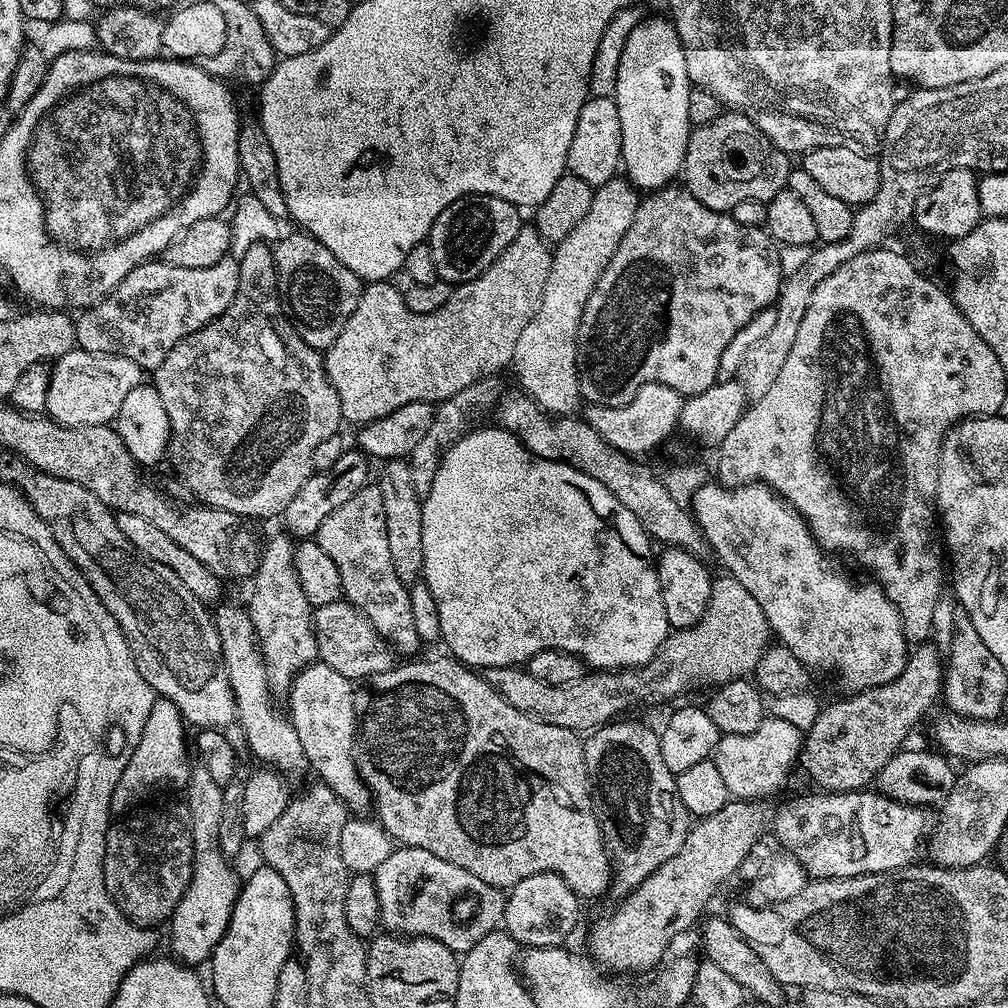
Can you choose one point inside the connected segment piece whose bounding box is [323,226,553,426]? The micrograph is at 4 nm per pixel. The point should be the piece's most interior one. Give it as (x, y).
(387, 356)

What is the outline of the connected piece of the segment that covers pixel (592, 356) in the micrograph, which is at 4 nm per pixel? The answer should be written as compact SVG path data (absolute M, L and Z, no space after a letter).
M673 182L666 188L655 189L641 199L634 214L634 222L630 222L630 230L626 230L622 242L618 242L614 258L610 258L602 278L594 286L590 302L586 302L576 343L578 346L576 373L580 376L581 397L588 404L617 408L628 404L630 398L634 398L634 394L638 394L638 390L647 384L665 384L678 390L685 398L696 396L711 384L717 383L721 375L720 360L724 357L726 346L730 346L730 342L735 340L738 330L742 330L742 326L746 326L746 322L750 322L762 309L775 305L776 299L780 297L780 286L784 282L784 277L784 273L780 271L780 248L763 227L742 226L731 214L715 212L702 206L702 202L698 202L698 198L694 198L694 194L690 194L690 190L679 183Z

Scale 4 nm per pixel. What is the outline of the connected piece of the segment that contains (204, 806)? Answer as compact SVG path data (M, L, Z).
M193 767L186 795L188 795L188 812L186 819L188 829L192 831L192 841L194 842L194 866L192 867L192 877L190 886L186 886L186 894L178 902L178 906L172 912L170 925L172 924L172 952L179 963L189 966L200 966L200 963L207 961L211 957L214 946L226 934L226 926L230 922L230 914L234 910L234 902L240 894L242 887L241 877L236 877L236 872L231 868L229 857L225 856L224 851L218 846L218 825L222 819L222 794L224 785L214 782L214 777L204 768Z

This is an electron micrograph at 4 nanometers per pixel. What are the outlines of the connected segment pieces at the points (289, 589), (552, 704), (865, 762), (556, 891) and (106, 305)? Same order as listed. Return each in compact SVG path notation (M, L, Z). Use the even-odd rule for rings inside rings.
M272 536L263 541L260 564L256 567L256 589L246 603L246 611L256 631L256 642L268 675L268 687L273 693L284 694L292 686L292 677L317 659L316 631L312 629L313 606L306 602L302 582L298 582L298 570L294 568L296 544L293 537Z
M721 574L713 579L706 614L694 626L673 631L660 648L659 654L642 668L600 670L595 674L584 675L581 680L576 680L573 684L547 684L536 680L534 674L530 674L520 666L486 668L483 669L482 675L489 686L498 690L498 694L502 694L506 702L510 702L510 706L550 726L562 726L577 734L587 734L615 721L631 704L636 704L639 700L672 700L675 696L690 691L691 688L702 687L703 684L719 686L727 684L729 680L751 677L755 673L758 662L764 657L764 651L770 647L772 639L772 630L766 622L766 614L762 614L762 606L758 606L758 598L754 598L754 594L750 594L750 590L746 590L746 586L742 586L742 582L738 582L733 576Z
M920 642L915 645L908 653L908 661L904 667L904 672L898 678L894 678L889 682L889 684L883 684L877 688L865 688L863 690L853 691L851 694L848 694L848 697L845 700L836 700L833 704L825 703L820 709L818 718L814 722L814 726L810 726L806 730L806 735L802 740L802 747L800 750L800 758L798 761L799 767L802 769L805 768L808 771L808 776L813 780L817 785L817 789L826 791L826 792L859 792L861 790L867 789L869 785L875 781L877 774L882 770L882 766L886 766L886 762L890 762L890 758L894 758L896 752L901 751L905 747L908 735L912 732L912 727L935 706L936 700L941 699L942 693L944 691L944 673L946 671L946 660L939 649L936 648L935 644L932 642Z
M530 874L530 878L522 878L522 882L507 893L502 928L515 938L517 945L525 949L559 948L580 920L580 904L581 897L576 896L558 874Z
M231 255L202 270L186 270L153 258L130 270L102 302L75 317L76 343L84 351L125 356L143 370L154 370L178 342L227 310L234 302L239 277L240 261Z

